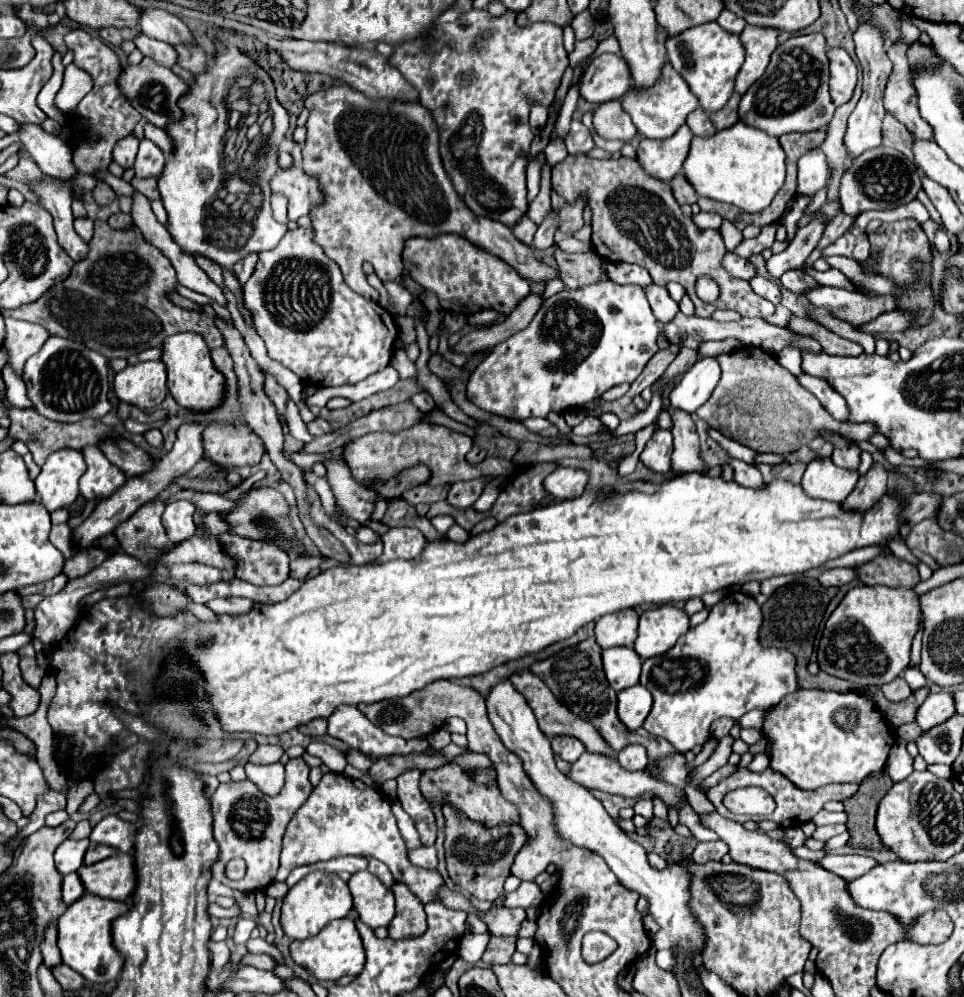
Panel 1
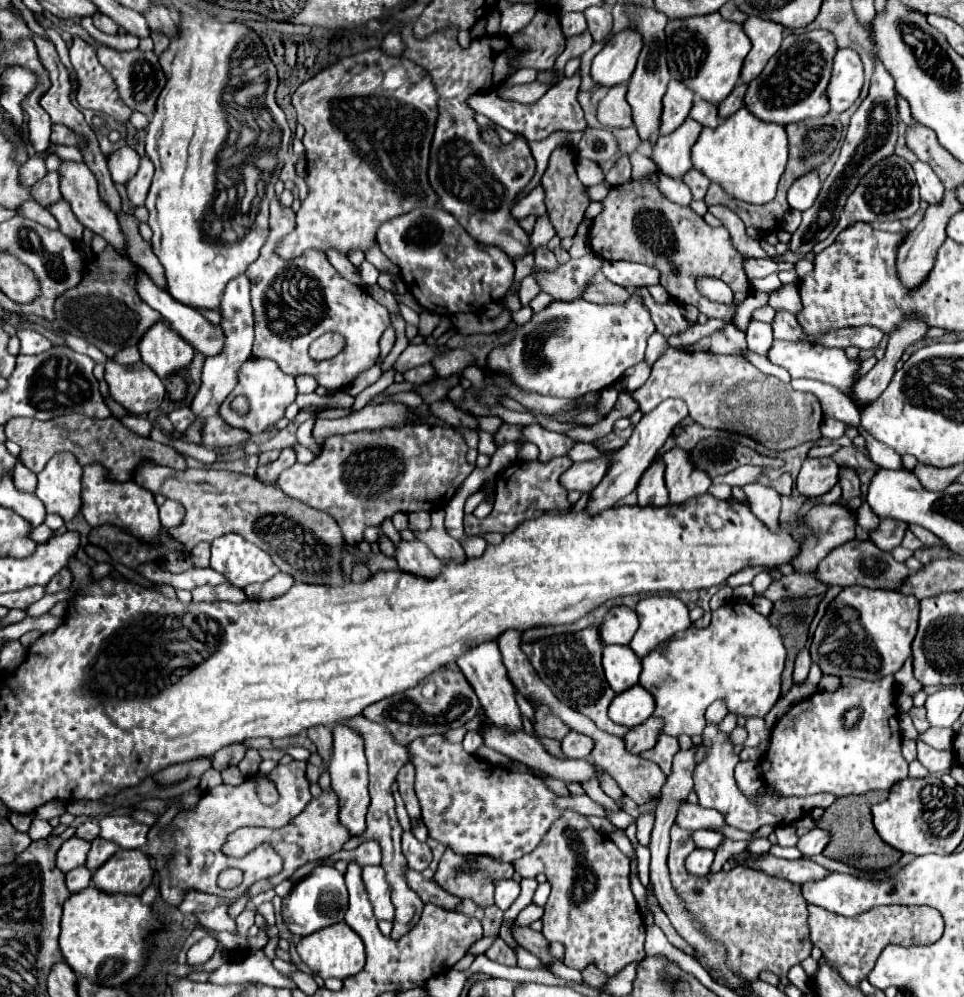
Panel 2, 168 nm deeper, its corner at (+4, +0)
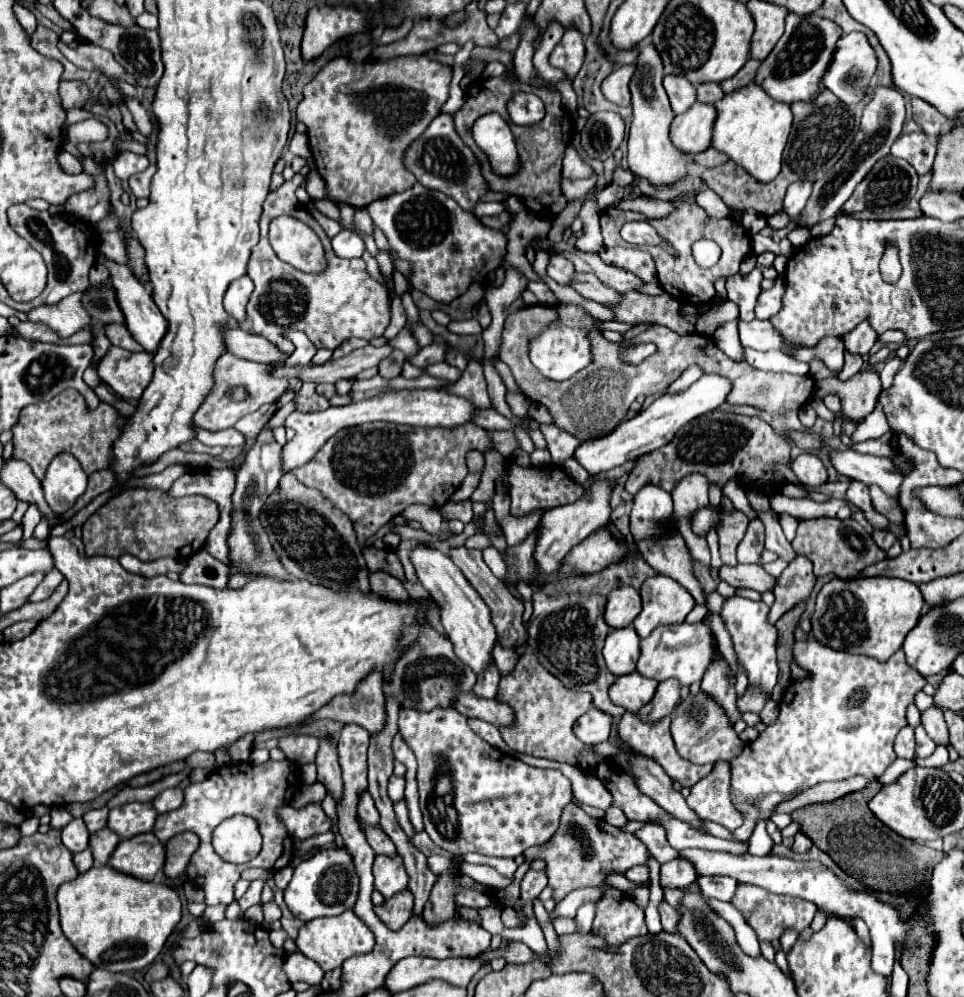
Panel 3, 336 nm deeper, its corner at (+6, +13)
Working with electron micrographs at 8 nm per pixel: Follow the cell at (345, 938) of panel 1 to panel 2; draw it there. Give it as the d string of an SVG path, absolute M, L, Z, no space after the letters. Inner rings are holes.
M336 923L332 927L324 927L324 929L308 935L308 937L302 937L302 941L296 945L296 951L298 951L300 959L310 967L310 971L314 975L320 975L322 979L352 977L366 963L364 943L346 923Z

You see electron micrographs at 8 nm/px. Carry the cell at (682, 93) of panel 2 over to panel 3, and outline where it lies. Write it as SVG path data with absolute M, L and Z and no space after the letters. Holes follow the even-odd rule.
M664 76L664 88L676 114L686 112L696 102L696 88L682 76Z

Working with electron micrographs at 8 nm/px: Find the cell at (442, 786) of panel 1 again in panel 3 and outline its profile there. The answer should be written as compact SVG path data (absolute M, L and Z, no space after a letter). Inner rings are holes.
M438 708L430 712L400 710L400 734L418 758L420 810L424 814L424 830L432 842L454 856L478 852L484 856L516 858L526 848L546 844L560 824L564 806L572 800L572 784L560 770L542 770L524 764L520 758L492 748L468 726L468 718L454 708Z

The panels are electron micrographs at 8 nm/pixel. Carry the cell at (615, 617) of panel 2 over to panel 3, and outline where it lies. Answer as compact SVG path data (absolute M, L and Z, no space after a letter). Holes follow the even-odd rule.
M622 586L616 588L608 594L608 604L606 604L606 622L612 628L624 628L632 624L636 614L642 610L642 598L640 592L632 586Z

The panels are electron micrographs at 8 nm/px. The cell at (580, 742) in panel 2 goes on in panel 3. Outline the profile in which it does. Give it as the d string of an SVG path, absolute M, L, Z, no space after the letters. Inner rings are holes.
M590 708L584 716L578 718L574 724L574 734L584 744L600 744L606 742L614 730L614 718L598 708ZM598 740L598 742L596 742Z

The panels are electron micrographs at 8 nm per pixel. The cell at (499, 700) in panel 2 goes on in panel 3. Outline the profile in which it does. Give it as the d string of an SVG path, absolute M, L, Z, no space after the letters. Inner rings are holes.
M420 544L416 550L410 552L410 560L416 568L418 580L430 592L430 596L434 598L434 602L440 608L442 626L454 644L454 652L458 654L458 658L464 664L468 664L476 674L480 674L492 660L490 652L496 642L496 628L490 622L488 606L484 604L480 594L474 590L474 586L470 586L470 582L466 582L466 578L460 574L460 570L454 566L454 562L450 562L450 558L444 556L442 552Z

